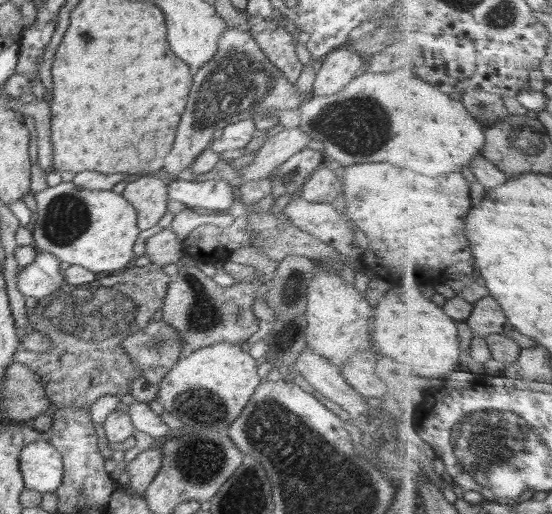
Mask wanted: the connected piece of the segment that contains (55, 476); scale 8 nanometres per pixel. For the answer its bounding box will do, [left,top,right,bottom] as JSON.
[19,438,62,493]

